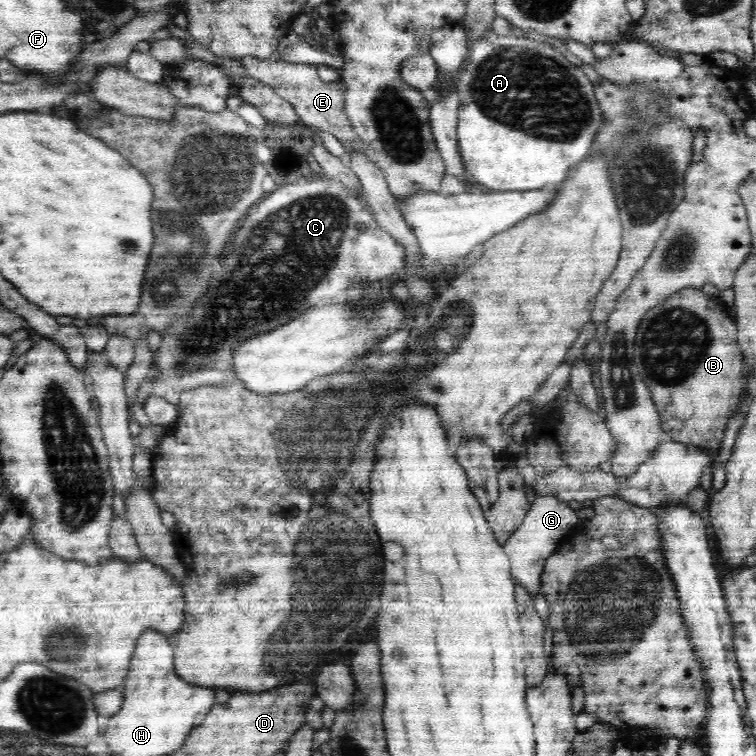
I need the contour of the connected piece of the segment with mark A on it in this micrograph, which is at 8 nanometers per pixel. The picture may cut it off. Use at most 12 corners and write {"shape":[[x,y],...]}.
{"shape":[[489,31],[457,84],[482,191],[559,186],[604,115],[581,66]]}

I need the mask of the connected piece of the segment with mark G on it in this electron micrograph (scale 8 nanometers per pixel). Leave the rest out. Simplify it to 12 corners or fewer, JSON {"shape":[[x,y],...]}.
{"shape":[[554,496],[534,500],[503,544],[533,599],[546,560],[581,524]]}

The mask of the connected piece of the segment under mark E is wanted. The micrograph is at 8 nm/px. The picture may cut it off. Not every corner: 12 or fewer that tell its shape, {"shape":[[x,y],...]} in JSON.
{"shape":[[232,58],[294,106],[304,124],[368,150],[352,127],[346,87],[317,65]]}

